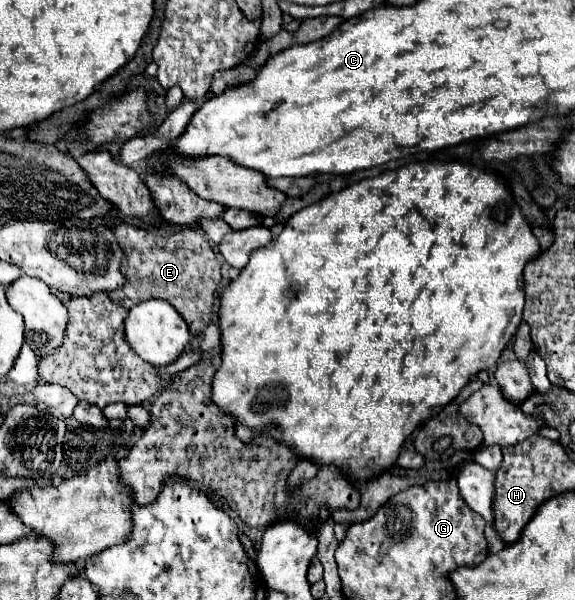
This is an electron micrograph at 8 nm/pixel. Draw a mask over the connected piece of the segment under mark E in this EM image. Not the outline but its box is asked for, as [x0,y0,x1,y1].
[107,222,221,334]

